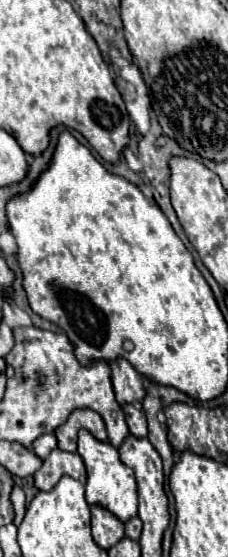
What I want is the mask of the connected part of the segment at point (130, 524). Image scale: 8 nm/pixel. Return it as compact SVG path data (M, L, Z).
M132 517L126 521L126 537L138 541L140 539L140 533L142 533L142 521L138 517Z

